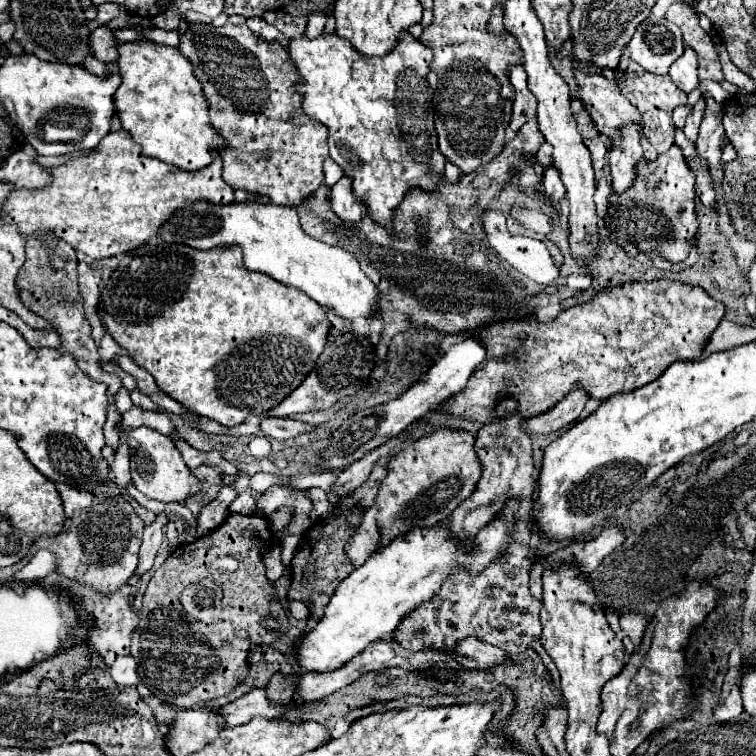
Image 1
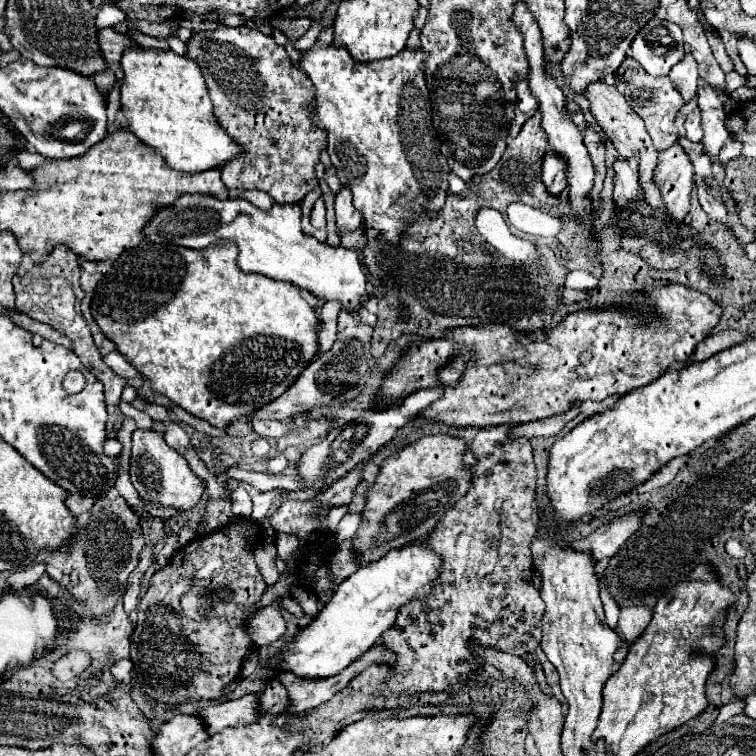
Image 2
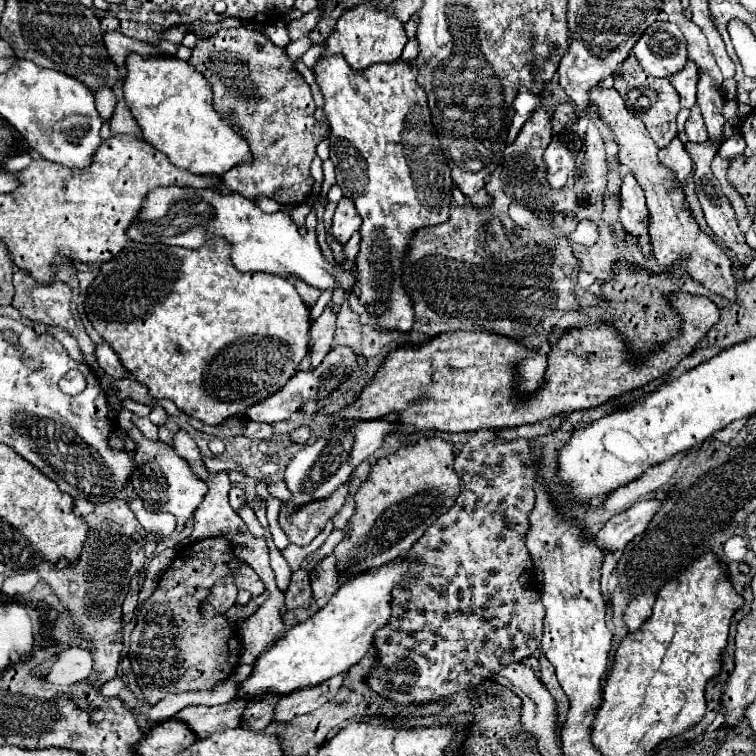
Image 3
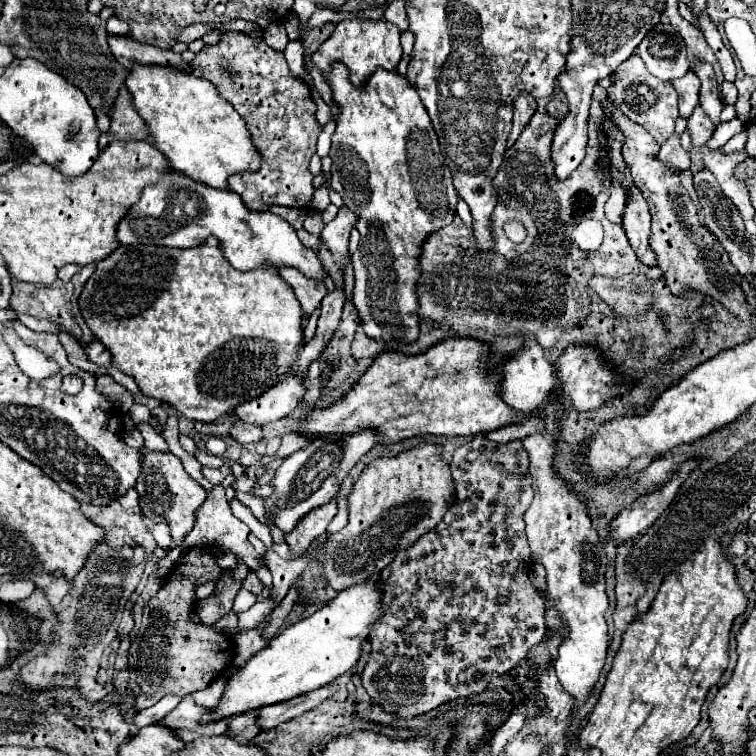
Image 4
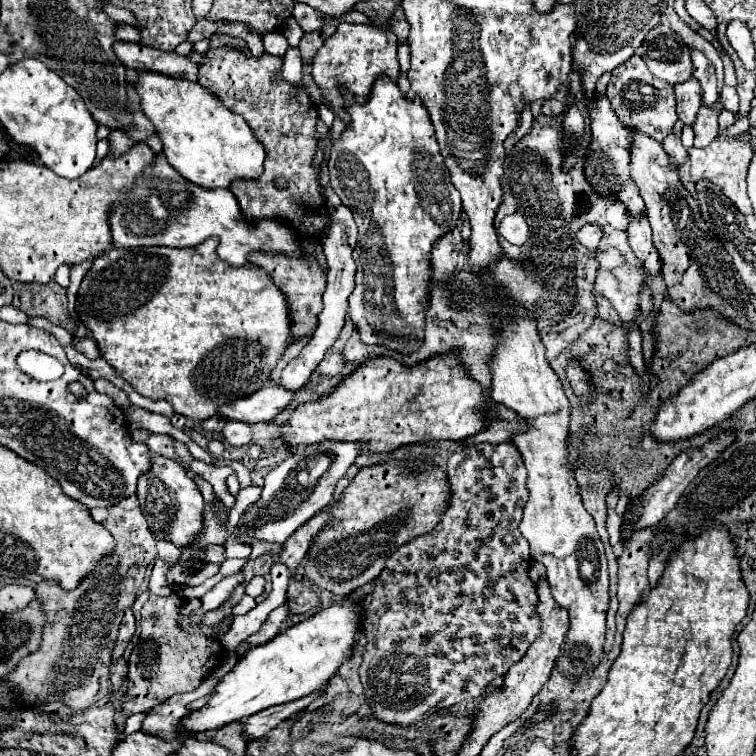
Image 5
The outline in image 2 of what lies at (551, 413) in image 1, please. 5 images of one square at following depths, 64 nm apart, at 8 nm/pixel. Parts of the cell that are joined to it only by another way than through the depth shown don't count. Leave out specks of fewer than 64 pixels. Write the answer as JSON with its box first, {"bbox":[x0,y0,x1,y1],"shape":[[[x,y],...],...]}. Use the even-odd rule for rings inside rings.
{"bbox":[510,402,580,438],"shape":[[[574,402],[562,414],[554,414],[550,418],[526,422],[526,424],[516,424],[510,434],[512,436],[526,436],[526,438],[532,438],[532,436],[554,436],[554,434],[558,434],[564,428],[564,424],[568,424],[570,420],[574,420],[578,414],[580,414],[580,404]]]}

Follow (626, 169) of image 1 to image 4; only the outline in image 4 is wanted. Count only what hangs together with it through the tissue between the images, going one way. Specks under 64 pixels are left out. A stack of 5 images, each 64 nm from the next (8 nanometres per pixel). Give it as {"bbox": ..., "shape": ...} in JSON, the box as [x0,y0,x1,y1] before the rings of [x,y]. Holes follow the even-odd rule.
{"bbox":[622,184,656,266],"shape":[[[632,184],[630,192],[626,196],[626,210],[622,216],[622,226],[626,230],[626,236],[632,244],[632,248],[636,250],[636,256],[648,264],[654,266],[656,264],[656,256],[652,254],[652,248],[648,244],[648,236],[650,236],[650,212],[648,212],[648,204],[644,200],[644,196],[640,194],[640,188]]]}

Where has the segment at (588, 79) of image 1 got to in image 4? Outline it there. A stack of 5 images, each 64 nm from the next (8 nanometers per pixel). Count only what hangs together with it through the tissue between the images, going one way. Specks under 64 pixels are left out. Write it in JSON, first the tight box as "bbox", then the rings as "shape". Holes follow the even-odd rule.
{"bbox":[600,98,750,320],"shape":[[[612,98],[600,100],[600,106],[608,112],[610,120],[614,126],[624,134],[624,146],[622,146],[622,156],[626,166],[630,168],[630,174],[636,182],[636,186],[642,190],[650,214],[652,214],[652,230],[650,230],[650,246],[656,254],[656,262],[660,270],[664,272],[664,278],[674,294],[682,294],[686,288],[700,290],[714,300],[722,302],[726,310],[736,314],[740,320],[750,318],[750,306],[746,302],[746,296],[742,292],[742,278],[738,276],[738,270],[732,266],[726,250],[716,244],[714,234],[700,224],[696,206],[690,200],[688,192],[680,184],[678,170],[672,170],[668,164],[660,162],[656,158],[660,146],[656,140],[644,130],[644,126],[632,122],[626,118],[626,114],[612,102]]]}

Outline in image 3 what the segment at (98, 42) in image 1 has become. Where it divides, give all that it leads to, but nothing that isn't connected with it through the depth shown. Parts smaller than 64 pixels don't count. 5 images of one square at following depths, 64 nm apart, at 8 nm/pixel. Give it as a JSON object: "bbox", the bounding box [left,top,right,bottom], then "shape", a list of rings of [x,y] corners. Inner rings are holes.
{"bbox":[104,32,162,68],"shape":[[[106,32],[104,34],[104,46],[108,50],[110,60],[122,68],[124,60],[126,60],[126,52],[138,52],[142,56],[150,56],[150,54],[162,54],[158,48],[154,48],[152,44],[140,42],[136,38],[128,38],[122,32]]]}

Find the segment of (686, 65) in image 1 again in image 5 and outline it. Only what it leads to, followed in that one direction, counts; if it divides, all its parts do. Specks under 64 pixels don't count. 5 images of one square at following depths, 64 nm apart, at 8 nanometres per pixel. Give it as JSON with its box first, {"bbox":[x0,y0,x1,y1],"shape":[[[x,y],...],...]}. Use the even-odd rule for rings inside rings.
{"bbox":[674,78,702,126],"shape":[[[690,78],[686,82],[676,84],[674,90],[676,90],[676,100],[678,100],[678,118],[690,126],[696,118],[696,110],[702,106],[700,82],[696,82],[696,78]]]}

